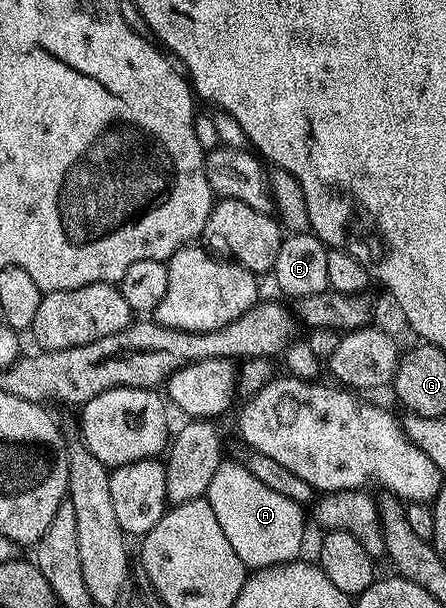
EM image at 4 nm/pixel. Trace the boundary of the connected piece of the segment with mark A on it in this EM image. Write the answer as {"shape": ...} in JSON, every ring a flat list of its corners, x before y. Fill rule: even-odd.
{"shape":[[224,460,213,475,205,494,221,531,225,531,237,559,248,570,264,569,270,565,286,565,300,556,303,549,303,513,304,510,293,499,265,487,257,475,253,475,238,460]]}

